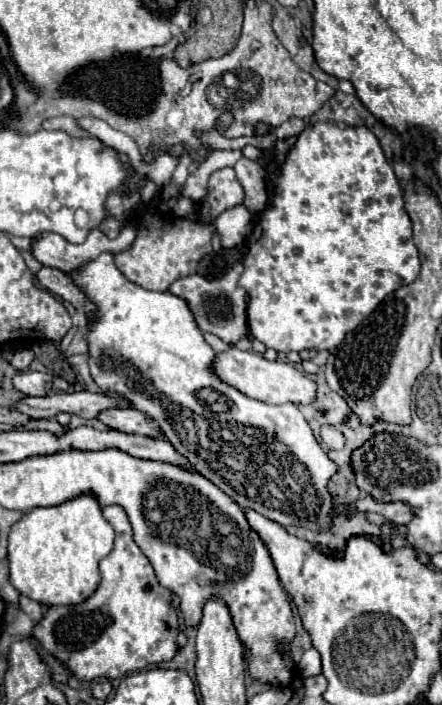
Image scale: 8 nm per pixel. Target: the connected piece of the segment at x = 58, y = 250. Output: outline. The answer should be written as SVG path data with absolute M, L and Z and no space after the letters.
M134 225L122 229L116 239L108 239L100 229L92 229L84 243L76 245L60 237L58 233L40 233L40 237L32 239L32 255L46 267L56 267L60 271L72 271L84 265L90 259L96 259L100 251L120 253L134 241Z

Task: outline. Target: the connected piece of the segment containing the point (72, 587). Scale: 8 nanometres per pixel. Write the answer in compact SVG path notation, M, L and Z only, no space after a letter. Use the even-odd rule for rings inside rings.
M80 493L80 497L74 497L72 501L64 501L56 507L36 507L28 511L10 529L10 539L8 539L10 581L22 595L38 601L44 607L82 603L98 587L100 581L98 563L112 551L112 545L114 545L114 529L104 519L102 507L96 501L94 493Z

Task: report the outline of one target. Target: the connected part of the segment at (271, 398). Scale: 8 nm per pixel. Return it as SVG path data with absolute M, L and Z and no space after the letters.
M230 347L224 353L218 353L214 361L214 371L218 377L244 395L264 401L268 405L282 405L282 403L296 403L296 405L310 405L318 397L318 385L312 381L306 373L298 371L292 363L282 363L282 361L268 361L260 353L250 353L250 351L240 351L236 347Z

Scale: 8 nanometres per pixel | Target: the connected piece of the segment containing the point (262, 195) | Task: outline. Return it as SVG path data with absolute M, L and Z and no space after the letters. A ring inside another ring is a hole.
M242 157L236 165L234 171L238 175L238 181L244 187L244 205L248 207L250 213L258 215L268 201L268 191L266 191L266 171L260 161L250 161Z

